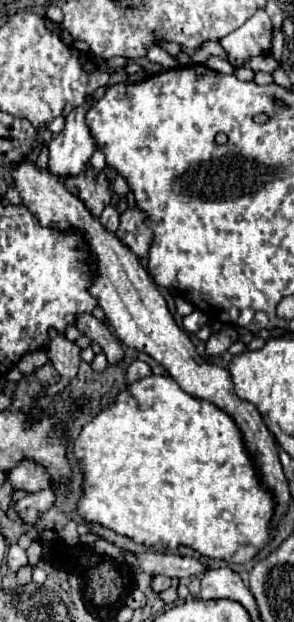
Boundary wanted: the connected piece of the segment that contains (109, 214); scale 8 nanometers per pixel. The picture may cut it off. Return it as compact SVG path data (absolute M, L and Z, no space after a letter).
M108 205L108 207L104 209L104 213L100 215L100 221L102 221L102 227L104 227L106 231L112 231L112 233L114 233L114 231L118 229L118 221L120 221L116 207L114 207L114 205Z

